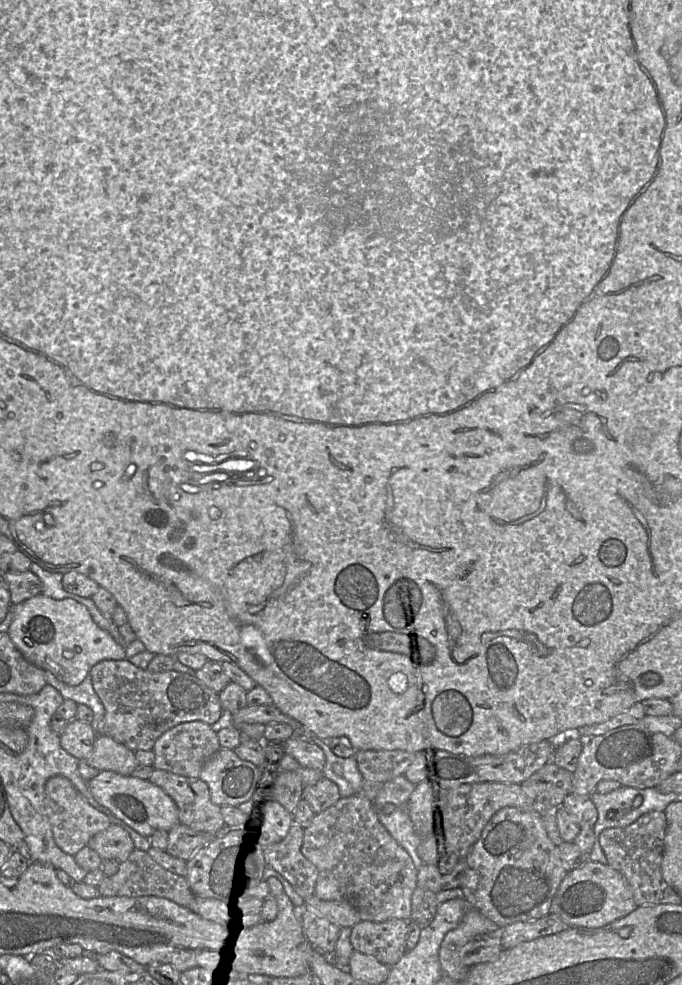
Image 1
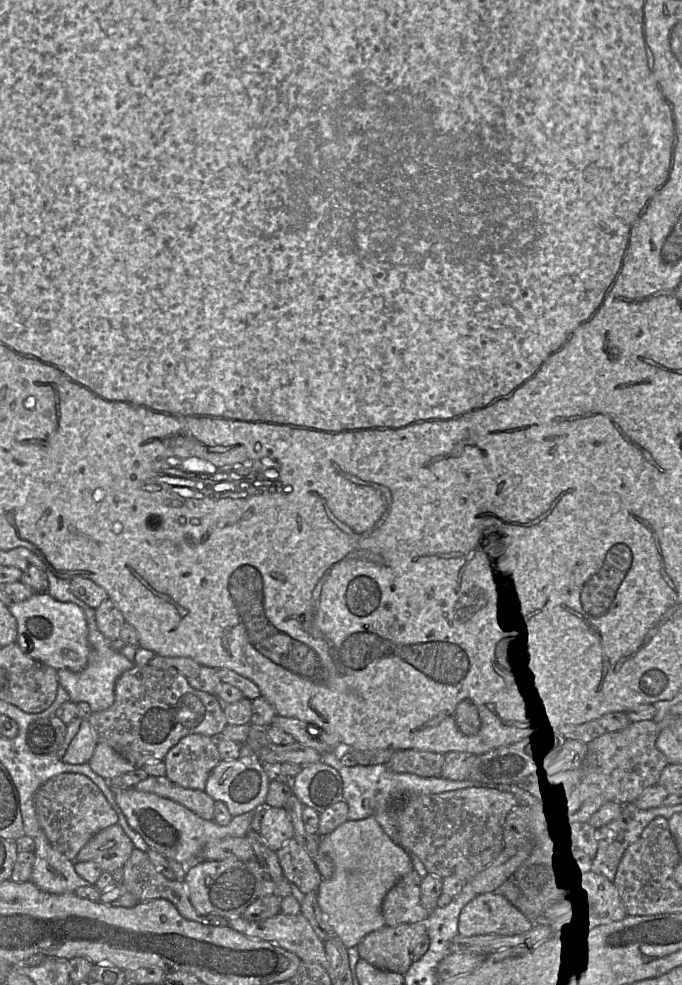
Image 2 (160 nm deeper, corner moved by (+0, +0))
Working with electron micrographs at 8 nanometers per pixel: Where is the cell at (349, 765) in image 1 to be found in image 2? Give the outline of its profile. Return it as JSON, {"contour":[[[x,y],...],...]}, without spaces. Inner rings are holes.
{"contour":[[[338,750],[320,753],[323,763],[338,771],[342,779],[342,796],[348,805],[347,820],[360,820],[375,816],[383,808],[394,819],[398,844],[410,855],[416,856],[427,874],[445,878],[459,877],[469,881],[485,869],[503,850],[502,827],[506,815],[518,805],[513,794],[470,780],[454,781],[442,777],[421,777],[411,773],[398,773],[384,764],[344,766],[338,759]]]}

